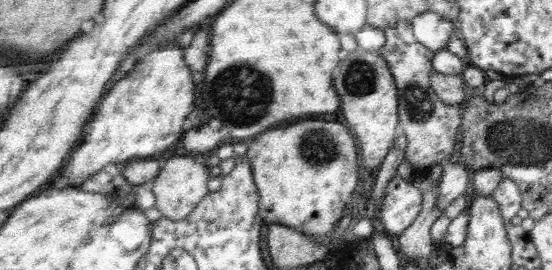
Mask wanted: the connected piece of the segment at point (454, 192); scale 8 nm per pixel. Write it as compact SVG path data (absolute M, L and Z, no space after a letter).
M443 162L442 180L438 186L440 194L436 198L436 209L443 215L446 207L460 195L469 194L472 175L463 167L463 164Z

